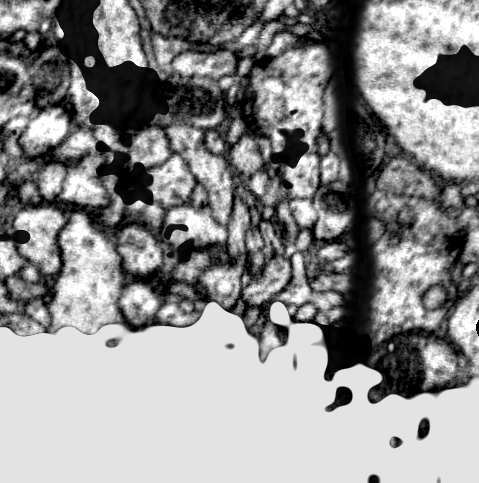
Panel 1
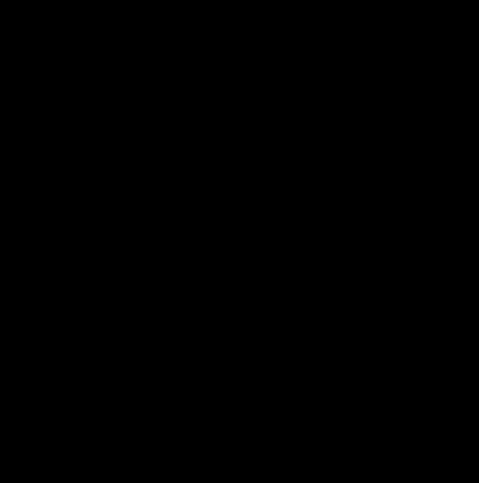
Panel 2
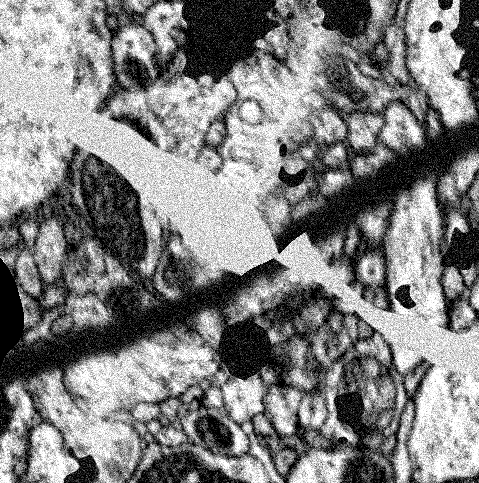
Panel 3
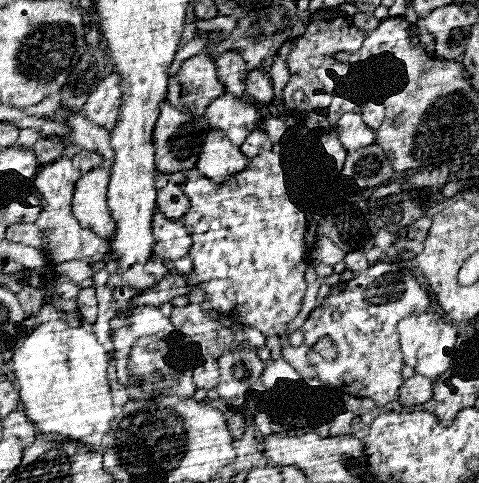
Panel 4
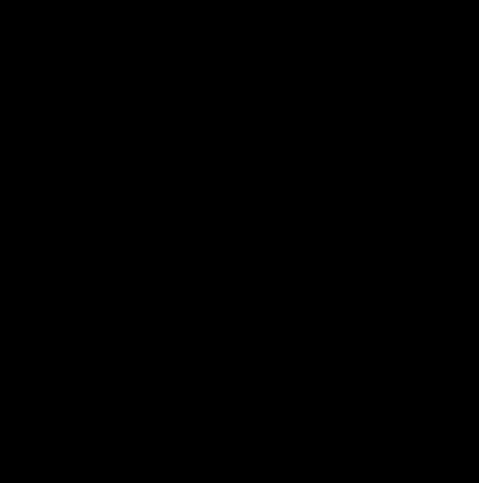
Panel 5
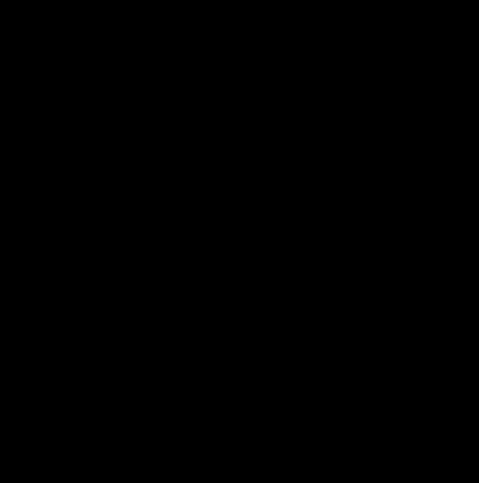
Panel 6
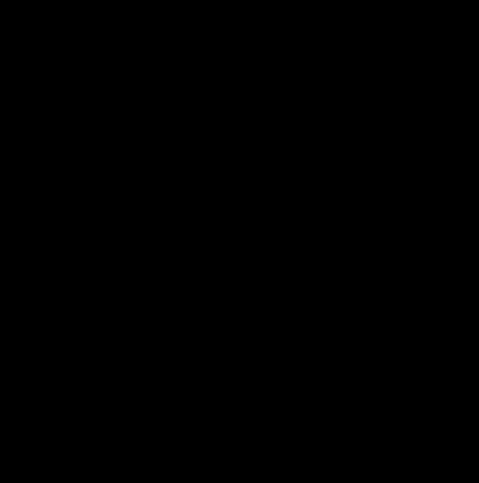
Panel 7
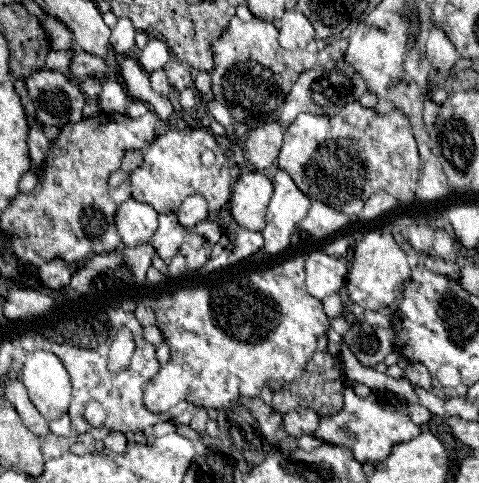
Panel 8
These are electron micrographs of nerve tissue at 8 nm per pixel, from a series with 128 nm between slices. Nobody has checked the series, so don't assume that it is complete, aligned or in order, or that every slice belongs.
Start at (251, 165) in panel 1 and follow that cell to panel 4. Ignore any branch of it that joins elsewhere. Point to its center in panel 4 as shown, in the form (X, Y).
(259, 90)

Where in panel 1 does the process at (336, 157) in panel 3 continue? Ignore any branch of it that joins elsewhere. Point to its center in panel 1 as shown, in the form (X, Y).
(215, 145)

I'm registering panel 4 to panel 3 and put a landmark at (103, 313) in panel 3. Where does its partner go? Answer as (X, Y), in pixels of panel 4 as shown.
(448, 215)

